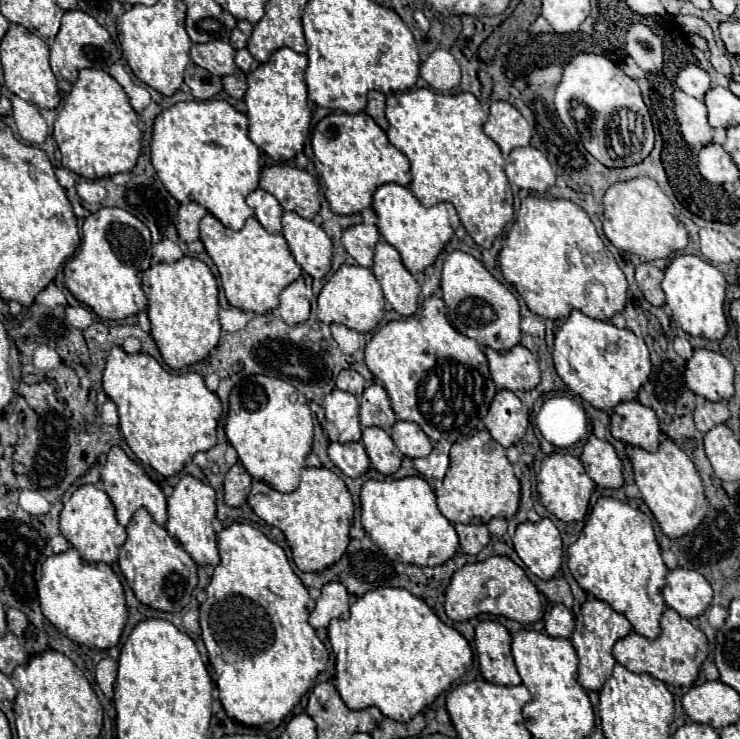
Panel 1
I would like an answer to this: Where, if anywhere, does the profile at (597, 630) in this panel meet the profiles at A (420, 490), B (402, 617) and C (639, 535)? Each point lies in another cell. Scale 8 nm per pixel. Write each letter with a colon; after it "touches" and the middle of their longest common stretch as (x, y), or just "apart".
A: apart
B: apart
C: touches (613, 609)

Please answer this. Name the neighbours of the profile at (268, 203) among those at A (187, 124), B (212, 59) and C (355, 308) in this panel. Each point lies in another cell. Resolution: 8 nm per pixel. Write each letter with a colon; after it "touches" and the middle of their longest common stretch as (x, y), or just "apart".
A: touches (248, 204)
B: apart
C: apart

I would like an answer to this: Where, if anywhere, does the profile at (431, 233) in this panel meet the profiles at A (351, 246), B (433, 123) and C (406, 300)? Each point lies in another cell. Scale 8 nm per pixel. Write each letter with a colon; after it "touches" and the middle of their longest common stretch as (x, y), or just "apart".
A: touches (378, 231)
B: touches (435, 203)
C: touches (399, 256)

